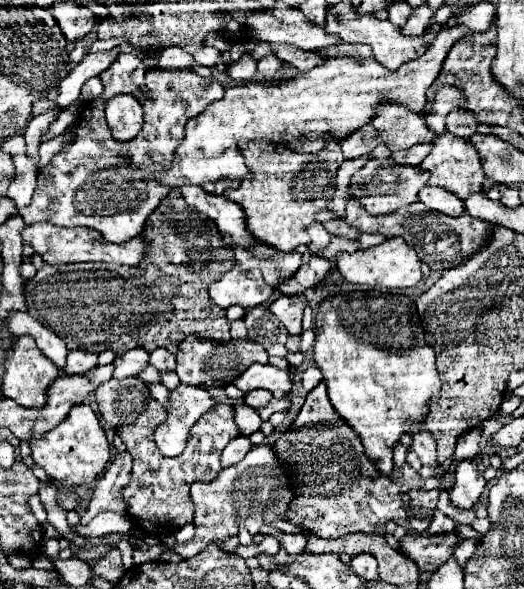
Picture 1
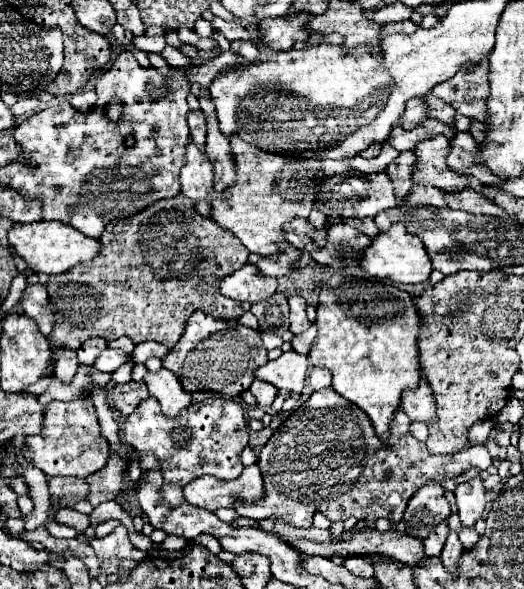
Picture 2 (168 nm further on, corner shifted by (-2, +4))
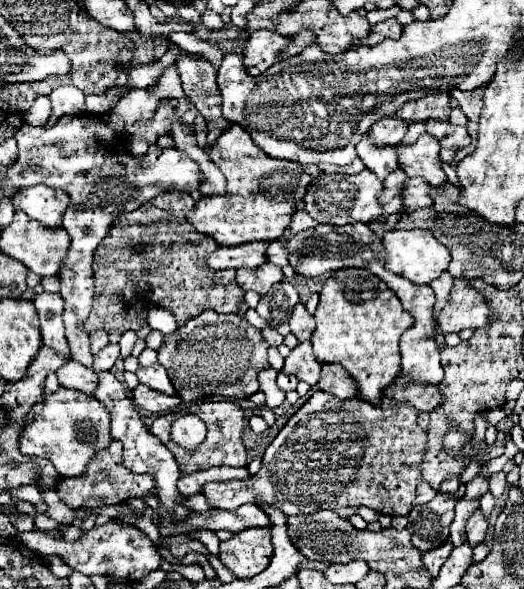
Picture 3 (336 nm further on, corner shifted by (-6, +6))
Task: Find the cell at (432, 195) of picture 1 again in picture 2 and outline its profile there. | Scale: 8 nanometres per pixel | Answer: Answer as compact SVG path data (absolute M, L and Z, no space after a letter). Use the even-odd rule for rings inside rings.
M416 184L406 200L418 202L418 204L430 204L430 206L436 206L436 208L448 208L444 196L446 194L440 192L440 188L436 188L436 186L418 186Z

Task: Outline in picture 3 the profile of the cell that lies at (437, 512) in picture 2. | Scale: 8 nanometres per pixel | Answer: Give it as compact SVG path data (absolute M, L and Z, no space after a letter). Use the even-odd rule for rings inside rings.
M438 492L434 500L422 506L414 506L408 514L408 530L412 534L412 544L420 552L434 550L448 540L450 524L454 518L456 498L446 492Z

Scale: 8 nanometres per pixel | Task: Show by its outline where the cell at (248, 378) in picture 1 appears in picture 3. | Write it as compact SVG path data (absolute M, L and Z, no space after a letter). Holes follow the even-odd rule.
M302 342L290 352L290 356L286 358L282 370L288 372L288 374L294 374L298 380L308 382L310 386L316 386L318 378L320 378L322 362L314 356L312 344L310 342Z

